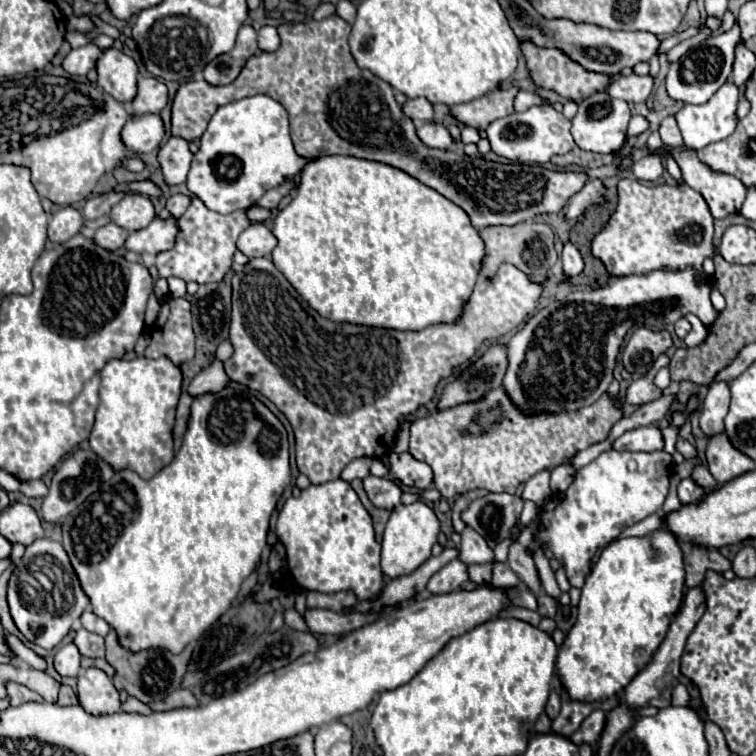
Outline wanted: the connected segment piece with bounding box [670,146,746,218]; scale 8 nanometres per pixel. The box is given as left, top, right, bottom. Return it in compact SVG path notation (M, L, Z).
M680 146L670 150L682 168L684 182L702 194L714 218L726 218L728 214L740 212L746 198L746 188L738 178L728 174L712 174L694 154L694 150Z

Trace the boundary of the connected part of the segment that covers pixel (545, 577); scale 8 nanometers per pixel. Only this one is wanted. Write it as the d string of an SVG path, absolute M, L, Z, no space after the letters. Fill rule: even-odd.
M538 544L536 550L534 550L534 564L536 564L536 570L538 570L538 576L540 576L540 584L546 588L548 594L552 594L556 600L560 598L560 588L556 584L556 578L554 578L554 572L550 568L550 562L546 558L546 552L544 552L544 546Z

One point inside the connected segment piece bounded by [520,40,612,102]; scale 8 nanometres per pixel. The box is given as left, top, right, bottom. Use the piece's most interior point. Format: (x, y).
(550, 68)

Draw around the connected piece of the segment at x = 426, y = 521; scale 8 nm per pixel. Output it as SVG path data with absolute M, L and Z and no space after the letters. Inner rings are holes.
M414 502L410 506L396 506L392 510L392 516L384 530L382 540L382 572L386 578L400 578L410 572L414 572L420 564L424 564L430 558L432 546L436 544L440 532L440 522L432 508L428 508L424 502Z

